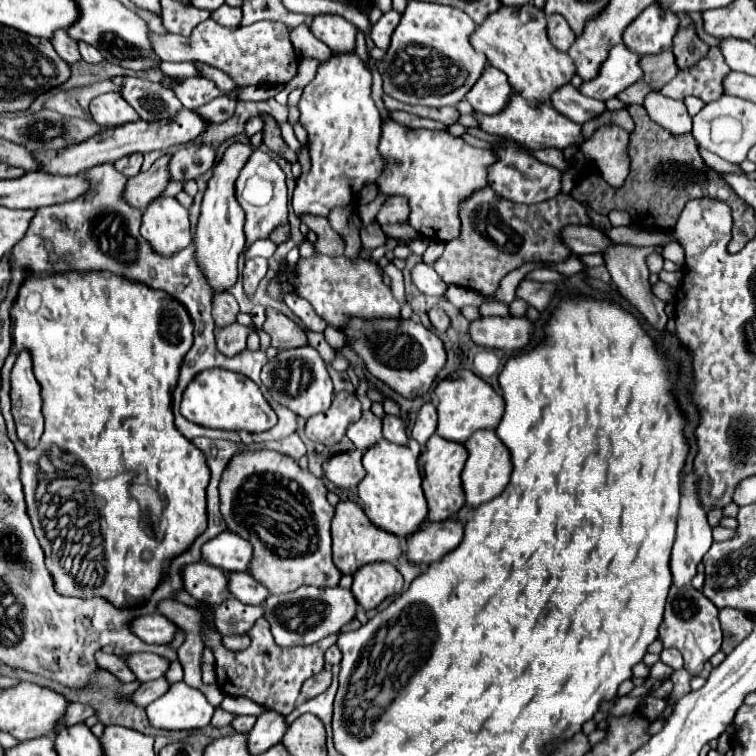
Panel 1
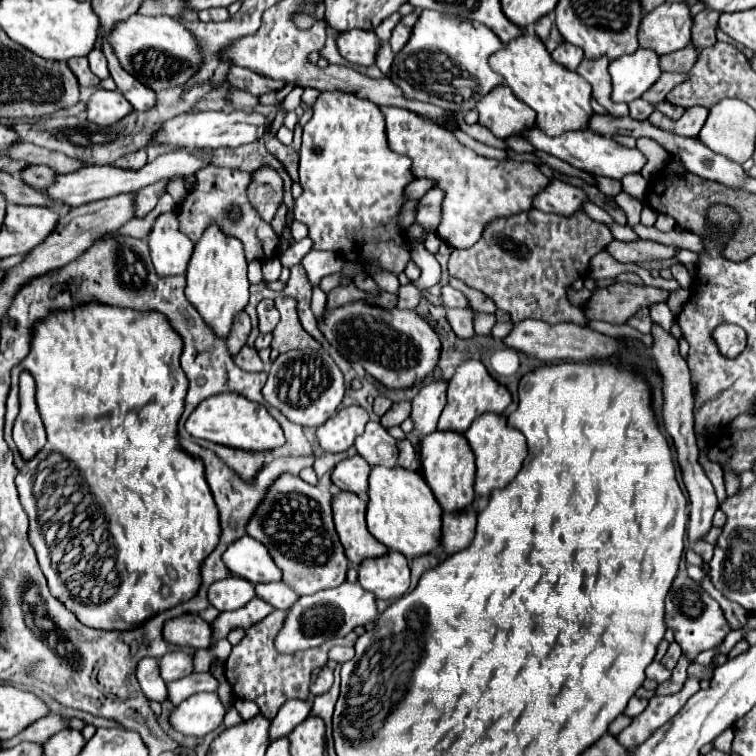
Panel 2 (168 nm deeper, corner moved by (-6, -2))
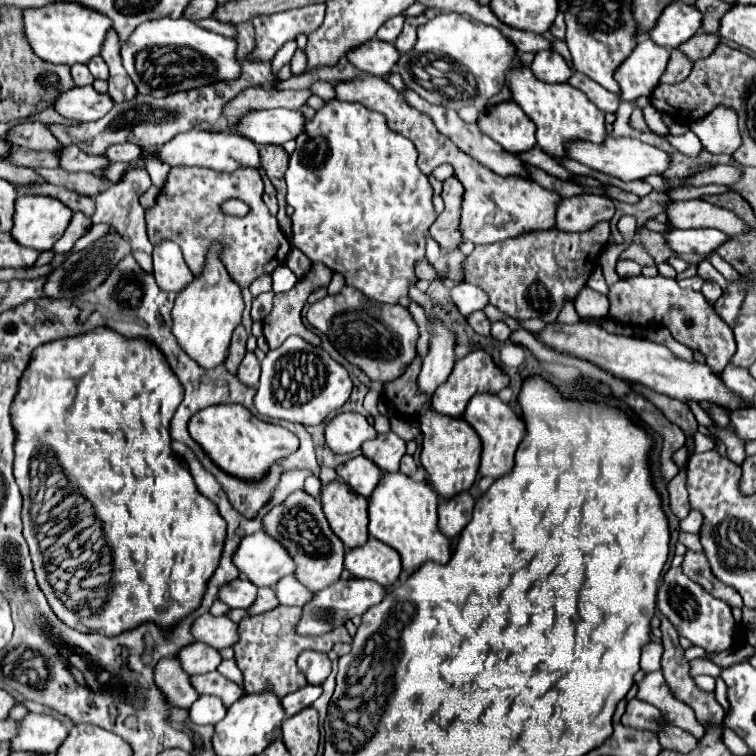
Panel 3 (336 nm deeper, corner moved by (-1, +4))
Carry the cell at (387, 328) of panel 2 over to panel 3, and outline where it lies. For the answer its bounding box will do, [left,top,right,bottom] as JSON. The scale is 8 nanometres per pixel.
[306,288,418,384]

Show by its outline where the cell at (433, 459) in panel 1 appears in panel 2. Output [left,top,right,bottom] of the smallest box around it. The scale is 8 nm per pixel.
[421,432,475,512]

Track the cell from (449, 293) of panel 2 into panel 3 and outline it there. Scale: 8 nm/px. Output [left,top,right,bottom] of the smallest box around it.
[450,284,490,316]

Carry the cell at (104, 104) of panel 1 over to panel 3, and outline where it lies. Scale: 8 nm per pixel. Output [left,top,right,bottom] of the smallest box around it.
[54,86,114,122]

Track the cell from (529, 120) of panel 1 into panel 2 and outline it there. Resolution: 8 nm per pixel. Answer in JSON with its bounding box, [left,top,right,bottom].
[523,126,645,180]

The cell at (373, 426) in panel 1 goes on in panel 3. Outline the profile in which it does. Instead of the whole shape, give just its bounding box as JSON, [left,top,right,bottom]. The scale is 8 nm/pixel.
[362,434,406,472]

